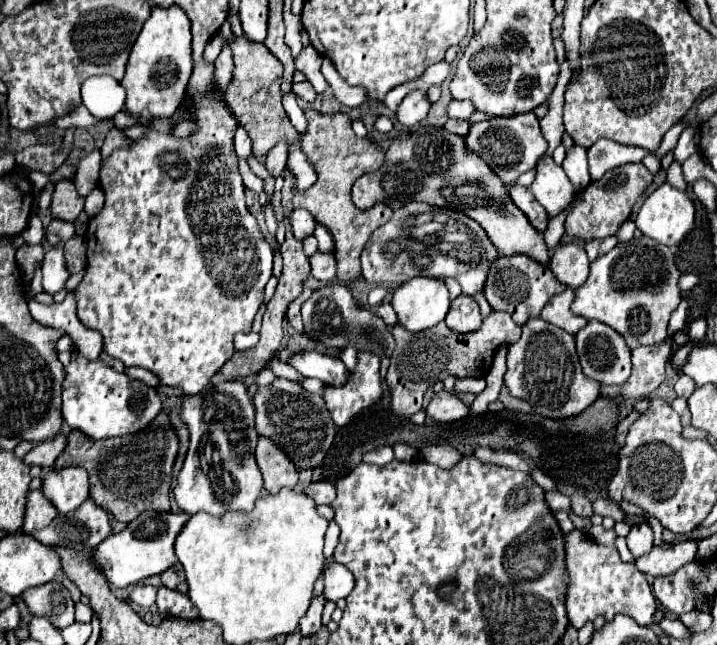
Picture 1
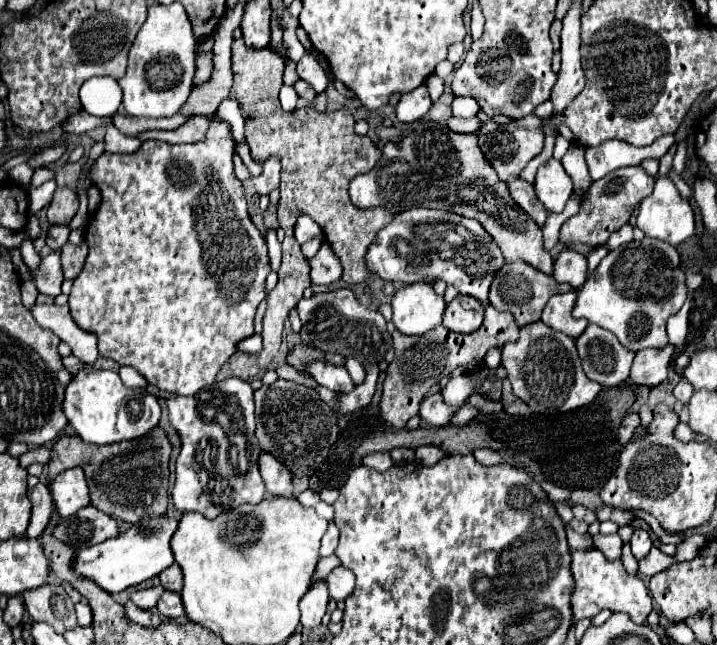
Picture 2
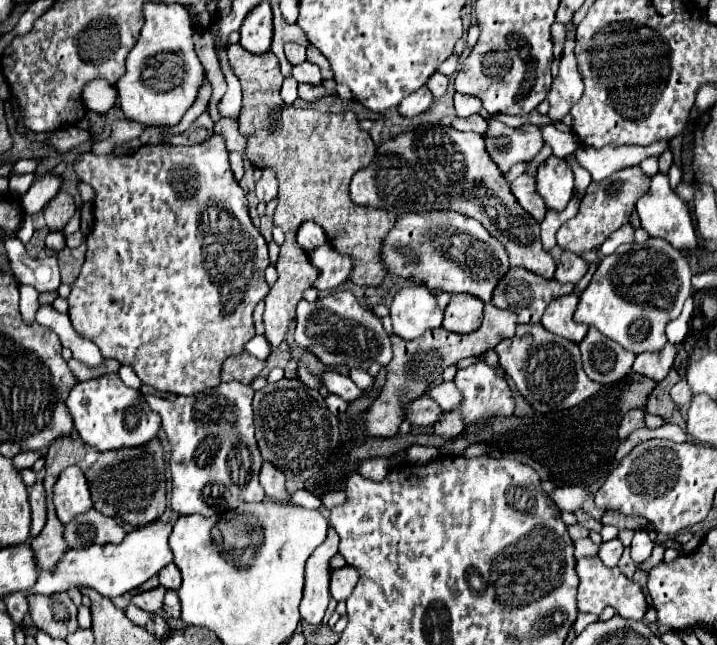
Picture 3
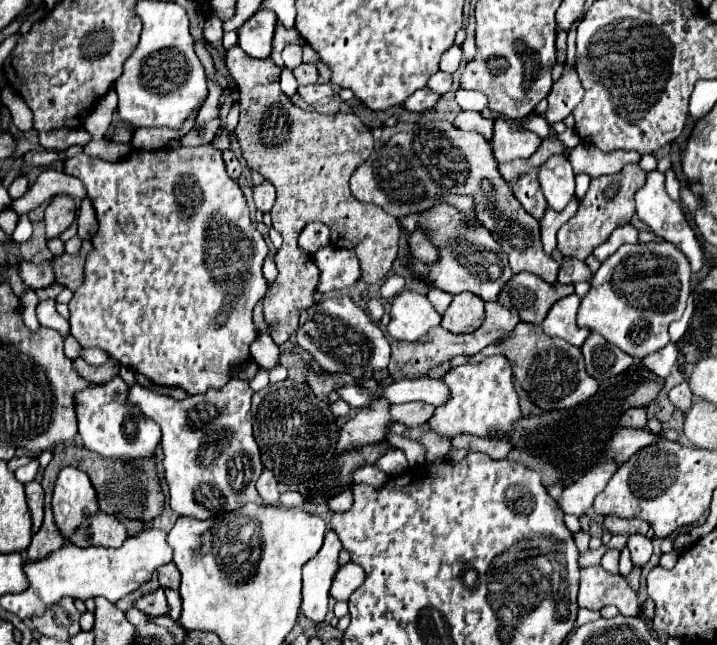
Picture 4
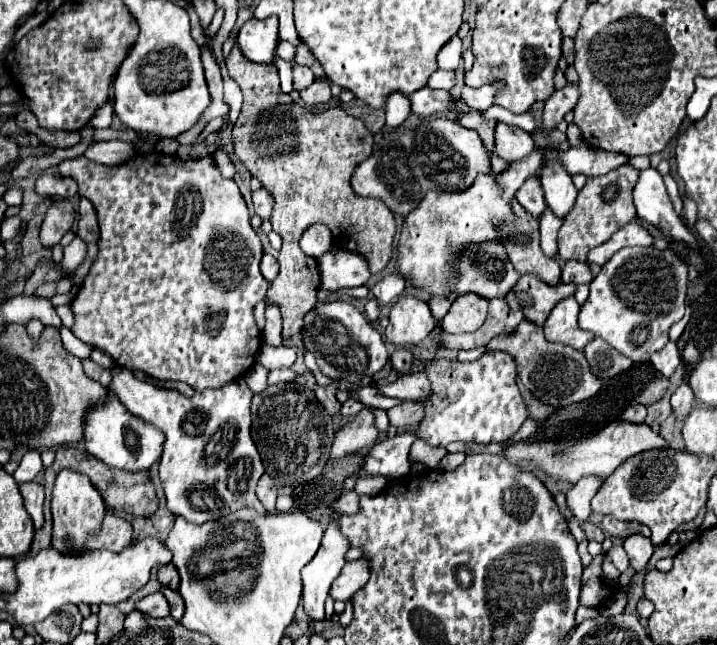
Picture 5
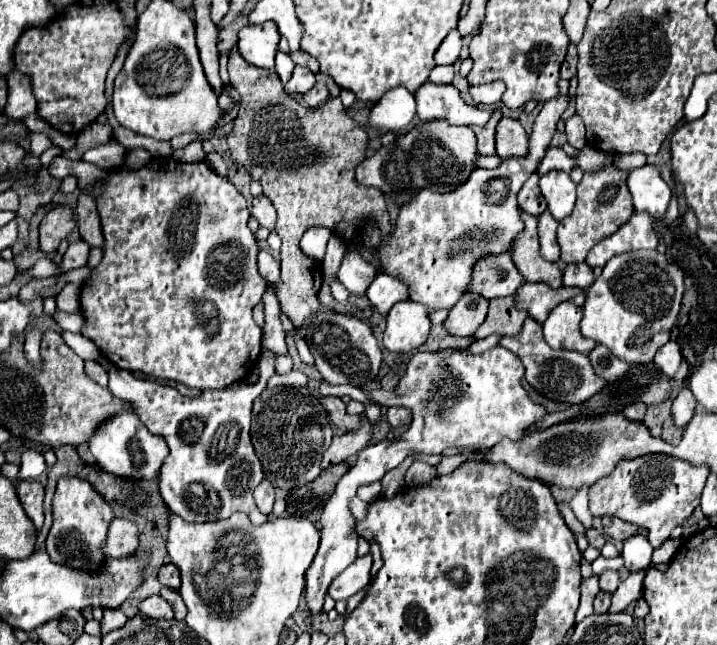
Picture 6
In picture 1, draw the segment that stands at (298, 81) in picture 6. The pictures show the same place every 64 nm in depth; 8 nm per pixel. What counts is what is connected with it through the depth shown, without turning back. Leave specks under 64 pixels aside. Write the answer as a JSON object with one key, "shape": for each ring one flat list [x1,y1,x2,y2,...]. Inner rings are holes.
{"shape":[[308,44,308,46,304,46,302,52,294,58,294,62,296,62,296,70,304,72,306,78,308,78,308,82,312,82,316,93,322,94,326,86,328,86,328,82,326,82,326,78,324,78,322,72,320,72,320,64,322,64,320,52,316,52,316,50]]}

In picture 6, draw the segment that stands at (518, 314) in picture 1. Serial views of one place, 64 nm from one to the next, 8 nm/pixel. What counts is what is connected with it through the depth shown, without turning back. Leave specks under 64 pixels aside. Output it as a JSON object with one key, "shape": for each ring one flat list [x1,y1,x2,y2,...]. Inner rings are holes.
{"shape":[[524,282,516,290,514,300,516,300,518,308,524,308,530,314,530,318,534,318,538,324,542,324,548,318,552,308,556,308,564,300,574,298,578,292,580,292,578,288,566,288,566,286,548,288,548,284]]}

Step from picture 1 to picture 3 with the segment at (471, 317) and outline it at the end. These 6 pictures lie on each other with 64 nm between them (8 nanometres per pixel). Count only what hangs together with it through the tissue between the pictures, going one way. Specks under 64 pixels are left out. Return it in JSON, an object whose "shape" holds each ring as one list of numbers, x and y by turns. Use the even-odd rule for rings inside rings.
{"shape":[[454,294,448,308,444,310,442,326,450,332,470,334,478,330,482,324,482,308,484,308,484,302,476,300,476,296]]}

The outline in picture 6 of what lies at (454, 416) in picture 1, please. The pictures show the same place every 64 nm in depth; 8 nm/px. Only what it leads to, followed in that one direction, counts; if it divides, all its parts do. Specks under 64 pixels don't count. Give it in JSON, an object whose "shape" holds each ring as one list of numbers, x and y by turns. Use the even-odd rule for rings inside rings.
{"shape":[[394,406,388,408,386,418,394,428,400,428,400,426,408,426,408,420,412,420,412,412,408,412,408,408,404,406]]}

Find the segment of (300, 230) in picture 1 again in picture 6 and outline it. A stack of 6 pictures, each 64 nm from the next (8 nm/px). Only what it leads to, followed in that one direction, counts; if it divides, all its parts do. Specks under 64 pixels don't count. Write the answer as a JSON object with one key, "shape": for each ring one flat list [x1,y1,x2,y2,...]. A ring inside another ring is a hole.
{"shape":[[310,228,304,232,302,240,300,240,300,248,306,256,314,258,314,260,322,260,324,258,324,252,326,252,326,244,328,244,328,238,332,236,332,232,328,228]]}

